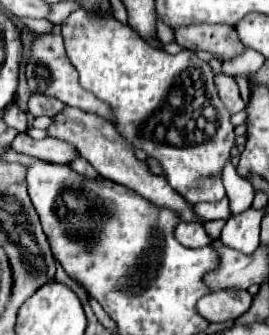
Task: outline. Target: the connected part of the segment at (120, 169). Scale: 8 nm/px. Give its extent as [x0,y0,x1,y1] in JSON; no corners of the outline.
[48,107,196,221]

